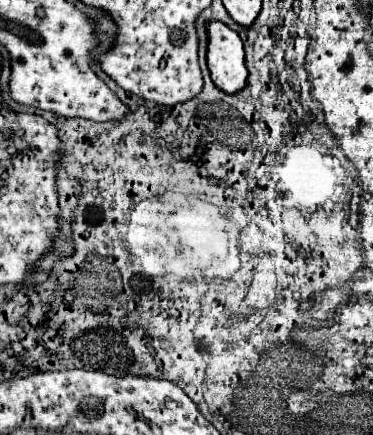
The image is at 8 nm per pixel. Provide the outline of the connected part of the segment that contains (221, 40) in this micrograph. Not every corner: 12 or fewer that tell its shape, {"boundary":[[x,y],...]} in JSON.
{"boundary":[[209,22],[207,66],[225,94],[247,86],[243,42]]}

